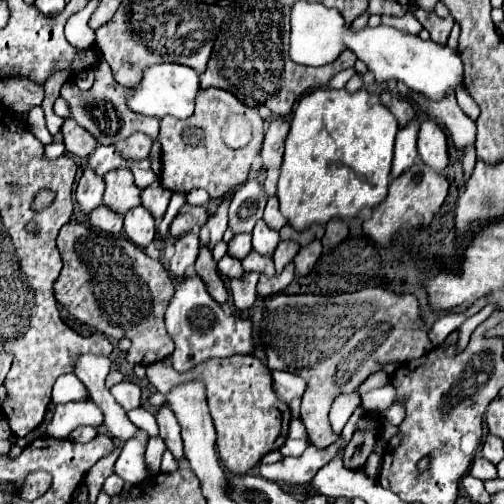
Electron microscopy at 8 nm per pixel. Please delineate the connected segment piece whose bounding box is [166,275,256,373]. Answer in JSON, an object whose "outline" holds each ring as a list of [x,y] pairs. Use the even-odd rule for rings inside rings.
{"outline":[[[190,275],[176,283],[176,293],[166,309],[166,329],[176,345],[172,359],[178,373],[186,373],[212,357],[230,357],[236,353],[256,351],[256,343],[252,339],[252,321],[226,313],[224,307],[208,295],[198,275]]]}

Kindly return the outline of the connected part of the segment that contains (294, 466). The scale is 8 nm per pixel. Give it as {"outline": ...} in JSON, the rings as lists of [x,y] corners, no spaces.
{"outline":[[[338,437],[330,447],[324,447],[324,449],[320,449],[316,445],[308,445],[308,449],[300,457],[282,457],[280,461],[276,461],[272,465],[260,465],[260,475],[266,477],[268,481],[278,483],[278,485],[284,485],[284,483],[308,483],[316,475],[316,471],[320,467],[324,467],[328,461],[332,461],[338,455],[338,449],[342,445],[344,445],[342,437]]]}

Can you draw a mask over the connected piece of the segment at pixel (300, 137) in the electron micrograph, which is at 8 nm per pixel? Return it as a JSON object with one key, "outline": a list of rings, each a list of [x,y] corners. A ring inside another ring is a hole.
{"outline":[[[316,89],[300,99],[292,115],[278,181],[278,201],[282,215],[296,231],[306,231],[316,223],[324,225],[330,219],[354,219],[364,207],[378,207],[388,195],[390,163],[392,179],[396,179],[418,157],[418,121],[414,119],[398,131],[394,115],[382,103],[372,103],[364,89],[356,93]]]}

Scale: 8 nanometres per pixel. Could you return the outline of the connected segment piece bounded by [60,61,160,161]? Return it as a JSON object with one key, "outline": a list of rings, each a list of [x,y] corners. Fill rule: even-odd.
{"outline":[[[100,61],[96,67],[94,67],[94,75],[96,75],[96,81],[92,85],[92,89],[88,91],[82,91],[78,89],[76,83],[64,83],[62,85],[62,97],[70,103],[70,109],[72,109],[72,117],[74,121],[84,127],[86,131],[90,131],[90,135],[94,135],[94,139],[102,145],[116,145],[124,139],[128,139],[130,135],[134,133],[144,133],[148,137],[154,139],[152,143],[152,151],[150,151],[150,161],[154,157],[160,155],[160,141],[158,141],[158,127],[160,127],[160,121],[158,119],[152,119],[152,117],[146,117],[146,115],[136,115],[130,107],[128,107],[128,99],[124,99],[124,95],[128,95],[128,87],[120,87],[120,83],[116,83],[114,75],[112,75],[112,69],[108,67],[106,61]]]}

